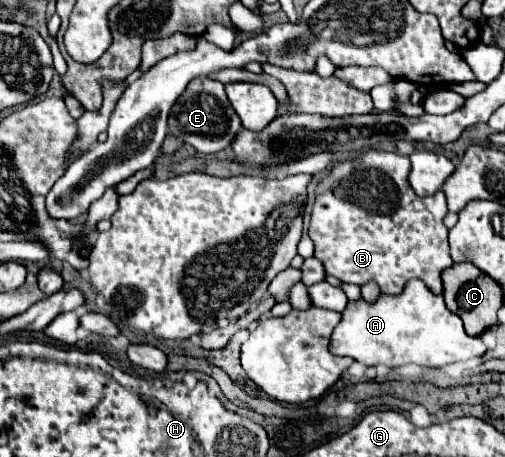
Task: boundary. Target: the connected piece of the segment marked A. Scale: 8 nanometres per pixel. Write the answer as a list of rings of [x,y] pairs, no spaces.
[[[412,279],[402,295],[382,295],[376,305],[364,299],[348,303],[342,313],[342,321],[332,333],[330,351],[334,355],[348,355],[364,365],[388,365],[398,367],[406,363],[442,367],[456,361],[482,355],[486,345],[480,337],[466,335],[460,317],[450,313],[442,295],[434,295],[422,281]]]

